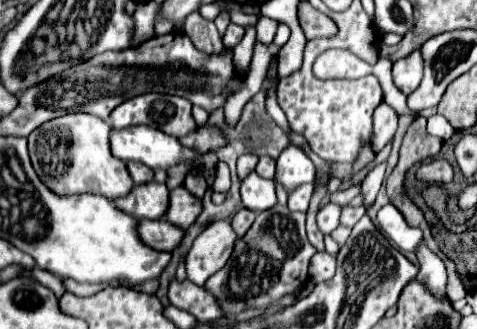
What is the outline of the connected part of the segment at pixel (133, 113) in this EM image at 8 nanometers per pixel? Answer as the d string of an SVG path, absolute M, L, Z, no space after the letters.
M142 94L112 110L110 124L118 130L134 124L144 124L174 138L182 138L184 134L192 132L192 128L196 128L190 110L192 104L176 96Z

